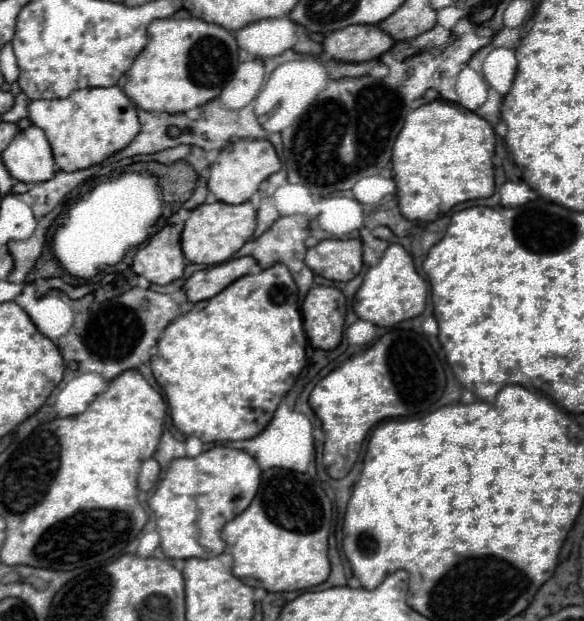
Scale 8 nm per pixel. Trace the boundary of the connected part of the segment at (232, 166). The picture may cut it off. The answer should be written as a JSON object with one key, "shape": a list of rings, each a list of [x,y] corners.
{"shape":[[[237,140],[225,146],[217,160],[211,164],[211,174],[207,180],[209,192],[225,204],[241,204],[251,198],[253,192],[257,192],[259,184],[269,178],[271,174],[279,172],[281,162],[277,158],[275,148],[267,140]]]}

